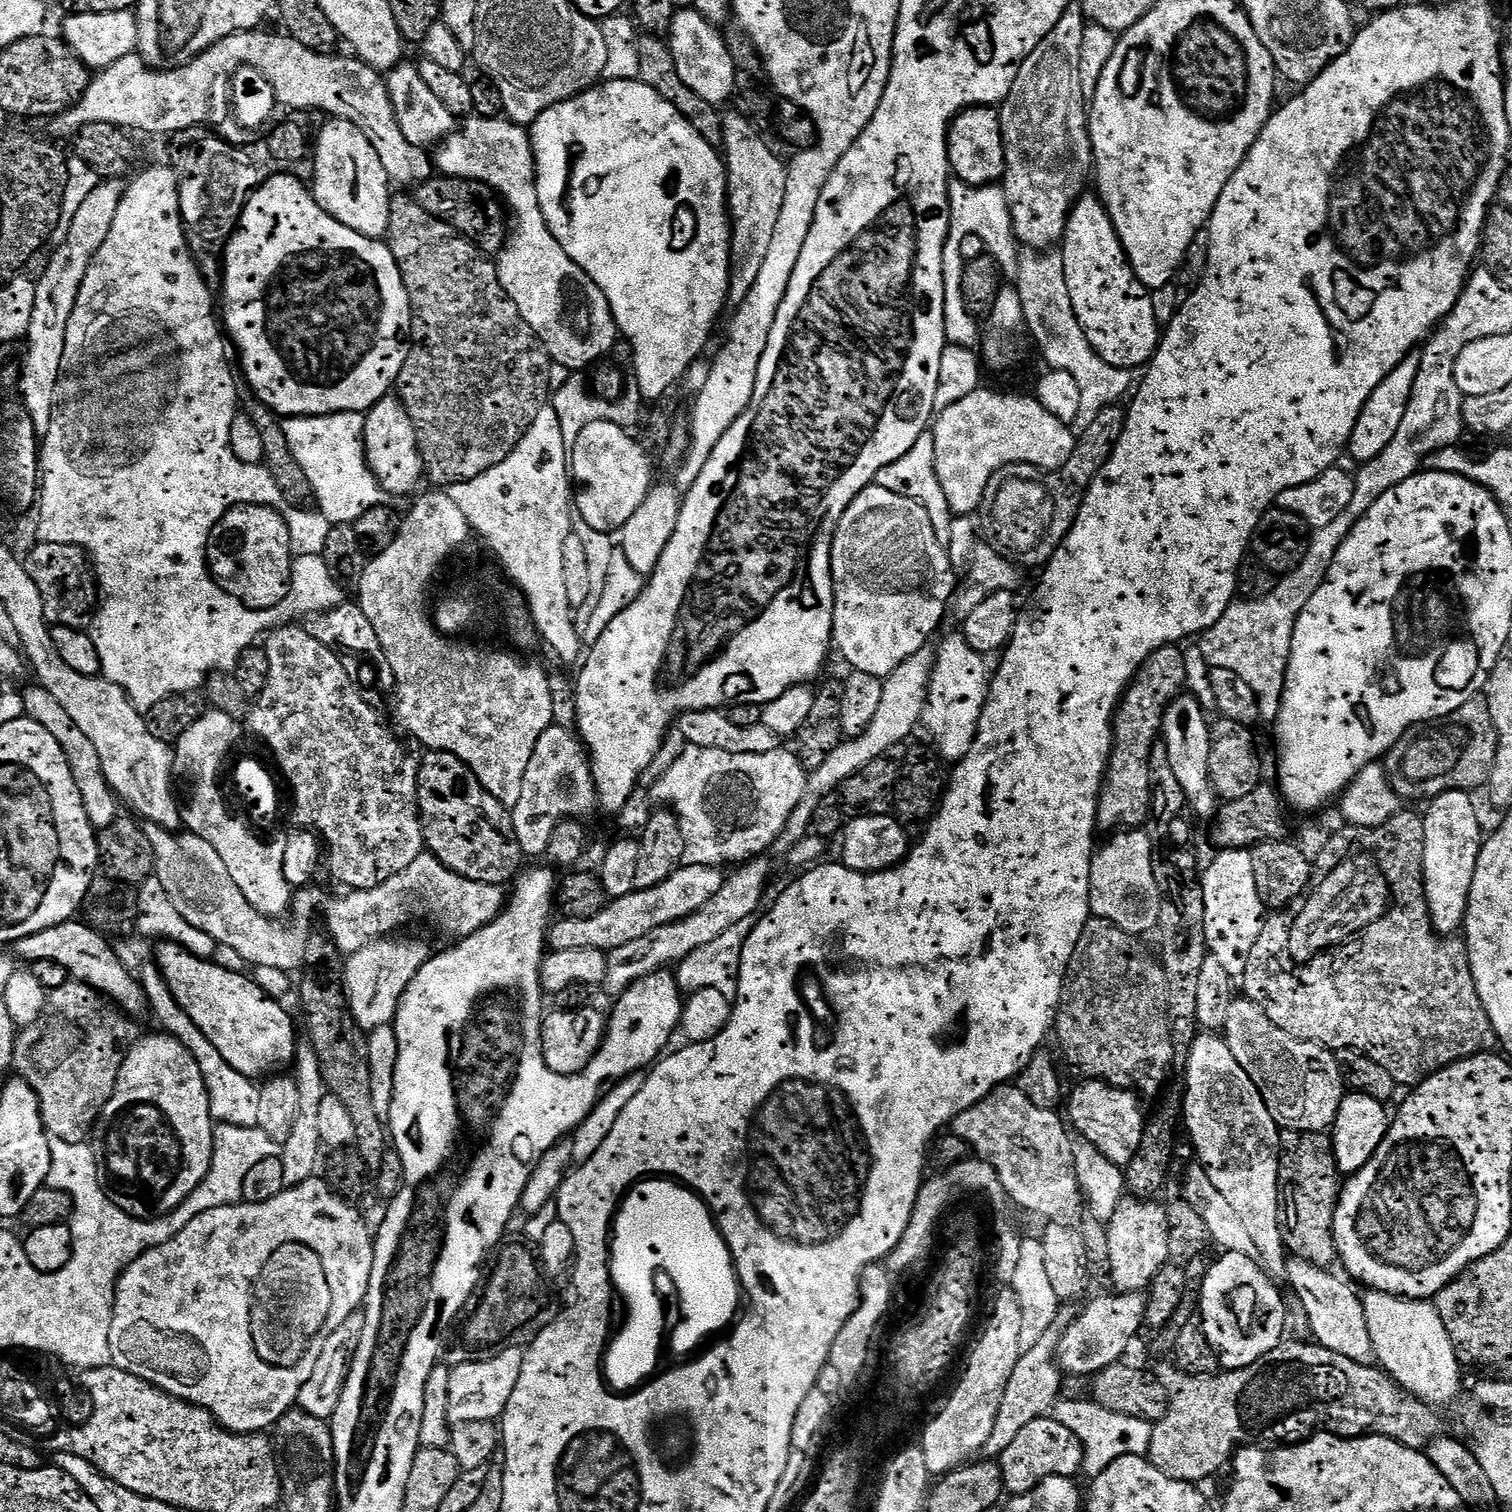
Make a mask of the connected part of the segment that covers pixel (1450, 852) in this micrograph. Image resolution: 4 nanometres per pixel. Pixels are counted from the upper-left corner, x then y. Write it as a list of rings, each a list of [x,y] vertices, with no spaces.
[[[1467,791],[1443,792],[1431,801],[1432,809],[1423,813],[1424,817],[1424,893],[1428,899],[1428,909],[1432,914],[1432,925],[1441,934],[1456,934],[1461,931],[1464,915],[1468,909],[1470,890],[1474,882],[1482,835],[1480,836],[1480,816],[1476,804]]]

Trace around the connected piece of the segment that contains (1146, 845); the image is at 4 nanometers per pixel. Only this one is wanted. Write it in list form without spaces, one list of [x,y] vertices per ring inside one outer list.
[[[1120,830],[1113,836],[1116,837],[1092,857],[1091,915],[1098,920],[1109,920],[1132,936],[1143,937],[1144,932],[1151,928],[1153,931],[1160,922],[1160,887],[1156,877],[1158,865],[1156,852],[1152,849],[1154,840],[1144,830]]]

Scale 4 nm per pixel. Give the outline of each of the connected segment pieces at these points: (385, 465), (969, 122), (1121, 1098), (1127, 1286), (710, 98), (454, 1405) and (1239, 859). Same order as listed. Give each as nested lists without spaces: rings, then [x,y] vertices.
[[[389,394],[375,404],[367,413],[365,421],[365,443],[369,464],[381,487],[396,496],[408,496],[426,476],[426,461],[420,451],[420,440],[416,437],[417,426],[403,400]]]
[[[995,107],[966,108],[948,132],[948,162],[955,179],[972,190],[983,190],[1003,181],[1008,168],[1008,151],[1004,148],[1004,134],[999,111]]]
[[[1088,1080],[1087,1082],[1080,1082],[1076,1089],[1071,1089],[1070,1100],[1072,1102],[1068,1108],[1073,1124],[1083,1139],[1089,1140],[1097,1150],[1102,1153],[1106,1158],[1110,1158],[1110,1162],[1121,1166],[1127,1166],[1132,1159],[1137,1156],[1140,1150],[1140,1143],[1144,1137],[1144,1126],[1146,1123],[1146,1116],[1140,1109],[1142,1103],[1141,1097],[1135,1091],[1126,1088],[1115,1088],[1112,1084],[1106,1084],[1103,1080]]]
[[[1125,1198],[1120,1201],[1114,1218],[1107,1221],[1108,1241],[1110,1242],[1110,1262],[1107,1267],[1112,1271],[1112,1280],[1116,1283],[1115,1291],[1143,1293],[1151,1288],[1158,1270],[1162,1270],[1170,1260],[1170,1226],[1168,1225],[1167,1207],[1156,1204],[1152,1198]]]
[[[696,8],[679,9],[672,20],[671,30],[668,33],[668,45],[678,67],[679,77],[686,82],[690,90],[694,90],[703,101],[713,106],[728,101],[734,90],[736,82],[736,59],[733,49],[729,49],[719,27],[711,23]]]
[[[511,1348],[489,1360],[455,1365],[448,1380],[448,1416],[451,1423],[499,1421],[510,1402],[510,1394],[514,1394],[514,1386],[518,1386],[525,1355],[525,1349]]]
[[[1225,849],[1201,873],[1203,901],[1207,908],[1204,922],[1209,953],[1220,960],[1232,978],[1243,977],[1250,953],[1266,927],[1266,905],[1256,882],[1252,853],[1249,849]]]

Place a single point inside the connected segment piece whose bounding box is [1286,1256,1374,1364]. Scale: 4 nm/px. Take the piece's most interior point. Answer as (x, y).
(1336, 1315)

